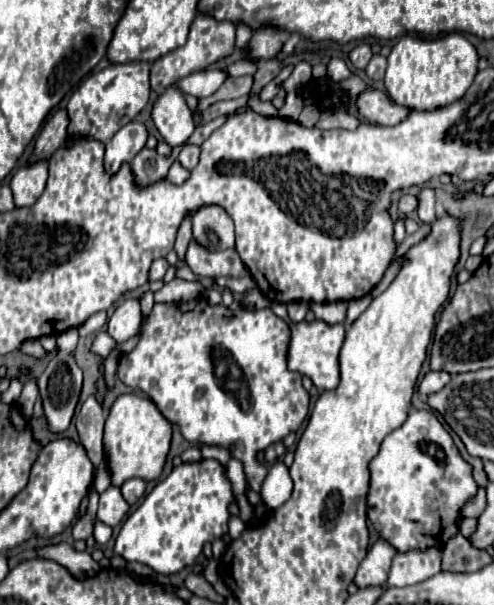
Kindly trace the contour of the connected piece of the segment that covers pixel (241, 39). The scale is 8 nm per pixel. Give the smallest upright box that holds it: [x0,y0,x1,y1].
[236,25,252,49]

